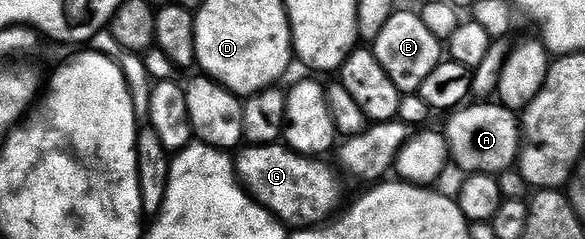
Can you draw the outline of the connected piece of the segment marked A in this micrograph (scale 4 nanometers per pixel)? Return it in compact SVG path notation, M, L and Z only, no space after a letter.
M472 102L467 106L455 109L447 117L447 120L448 155L453 165L455 166L456 164L462 170L461 173L467 175L486 173L488 175L499 176L501 173L513 169L517 165L522 147L522 124L513 109L505 108L499 102Z

